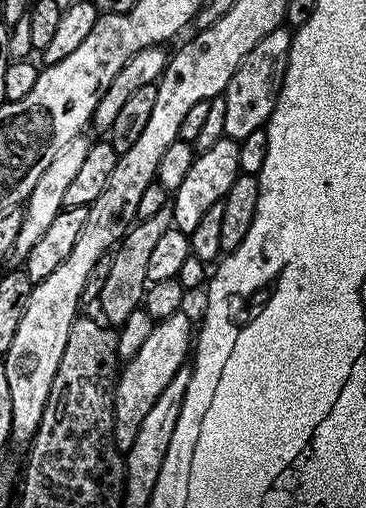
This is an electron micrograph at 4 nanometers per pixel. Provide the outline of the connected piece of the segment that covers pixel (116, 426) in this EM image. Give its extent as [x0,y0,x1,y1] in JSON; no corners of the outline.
[113,311,195,451]

